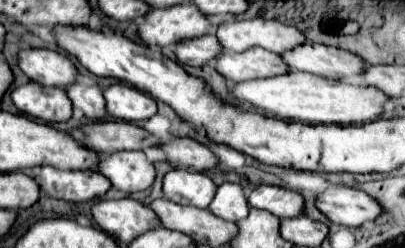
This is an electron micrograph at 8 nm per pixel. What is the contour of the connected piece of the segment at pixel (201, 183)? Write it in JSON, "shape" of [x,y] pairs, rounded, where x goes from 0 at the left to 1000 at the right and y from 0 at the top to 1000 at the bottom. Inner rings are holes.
{"shape":[[[425,681],[400,722],[400,770],[405,794],[444,819],[444,827],[479,827],[494,843],[509,843],[533,778],[533,746],[523,722],[489,690],[454,690],[454,681]]]}

